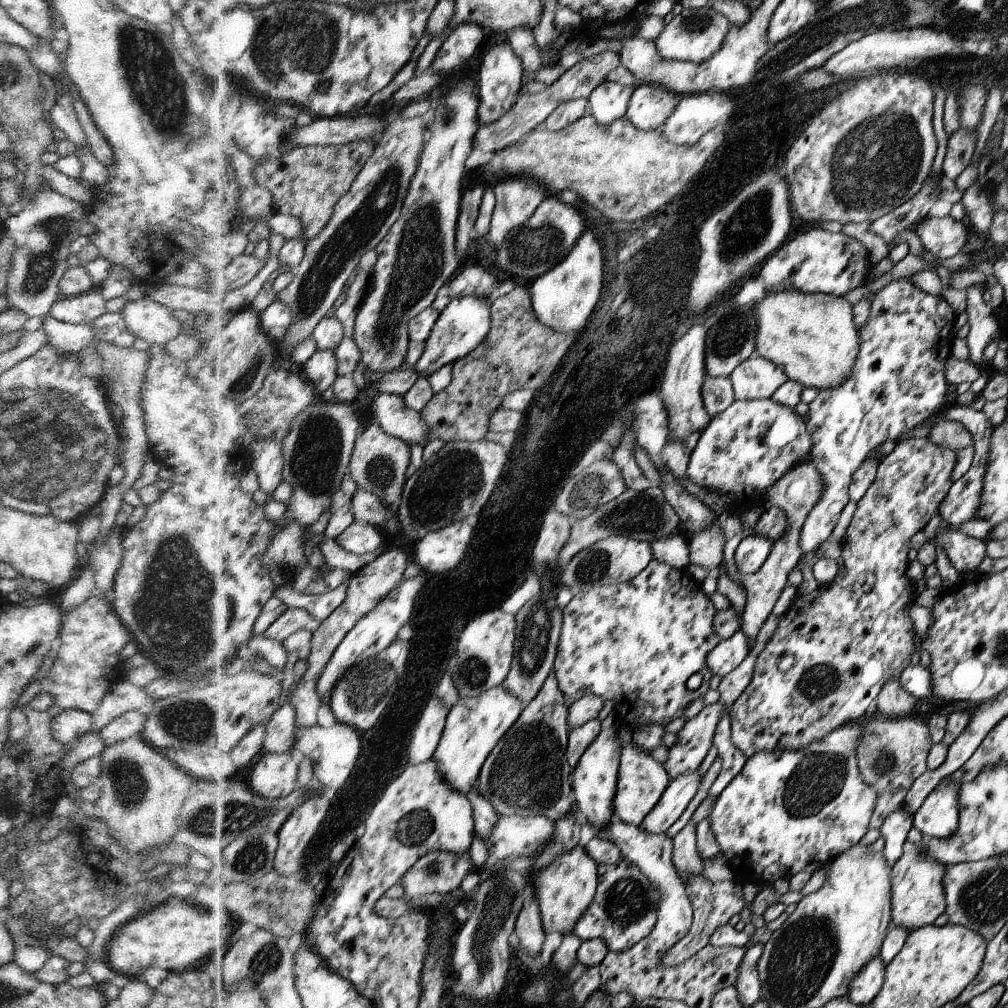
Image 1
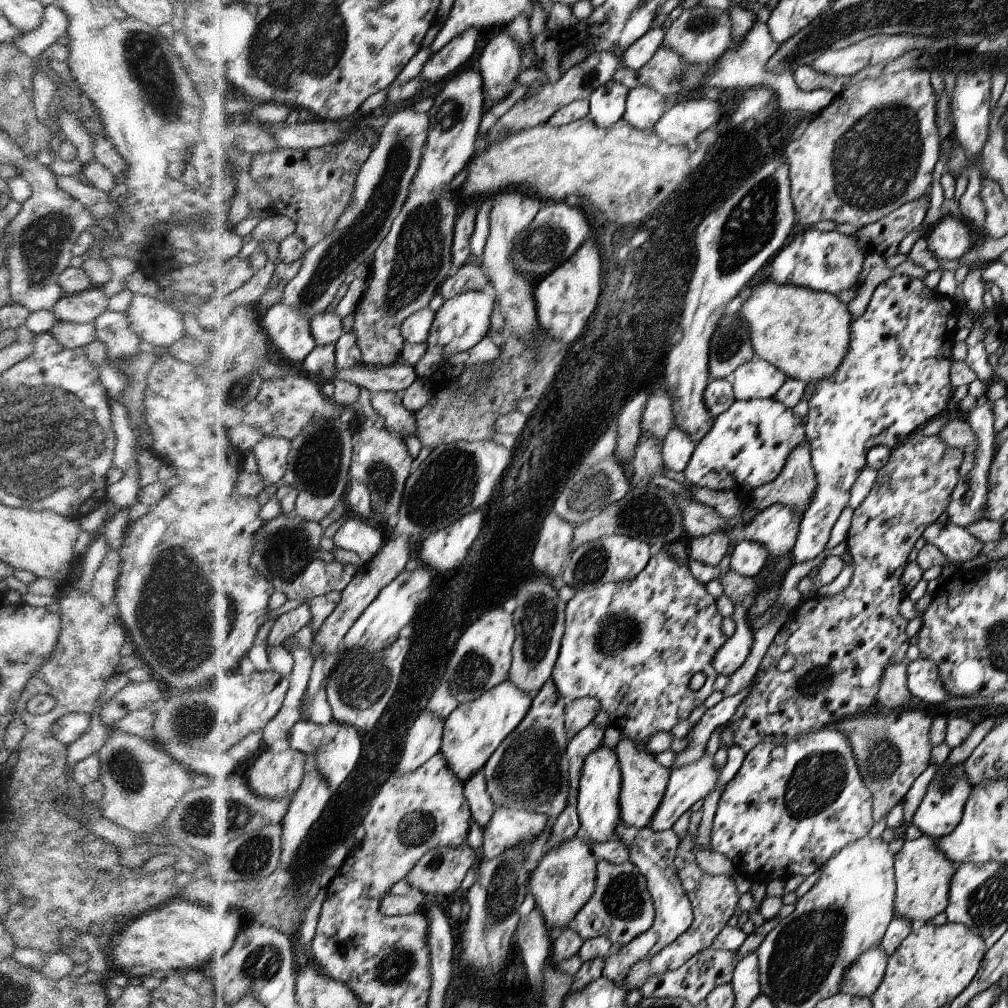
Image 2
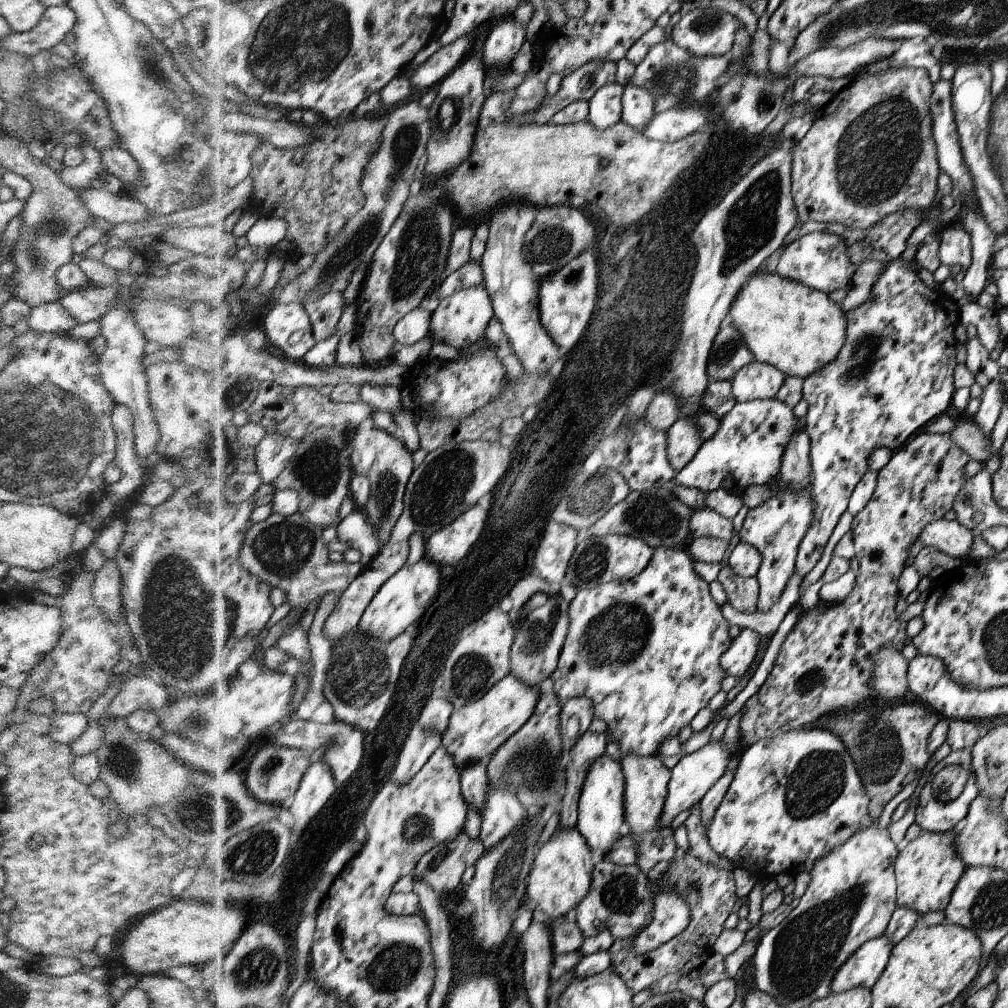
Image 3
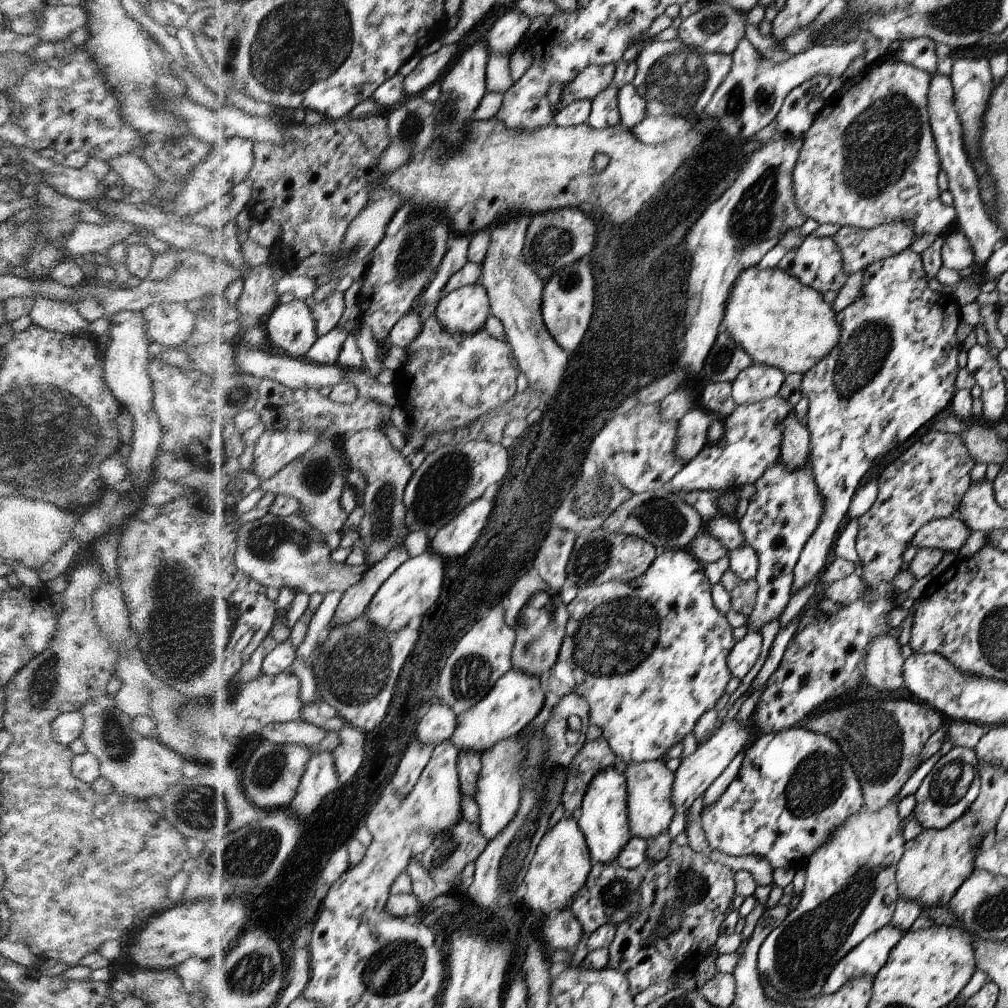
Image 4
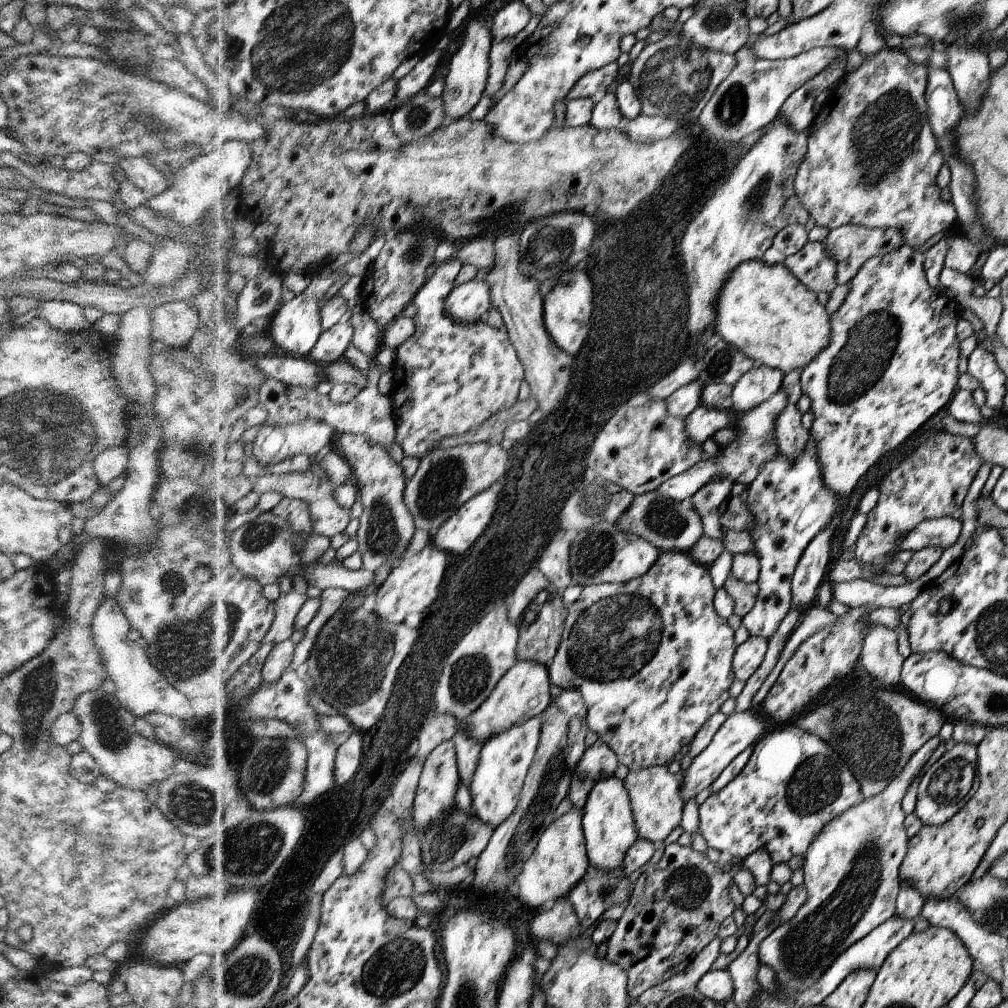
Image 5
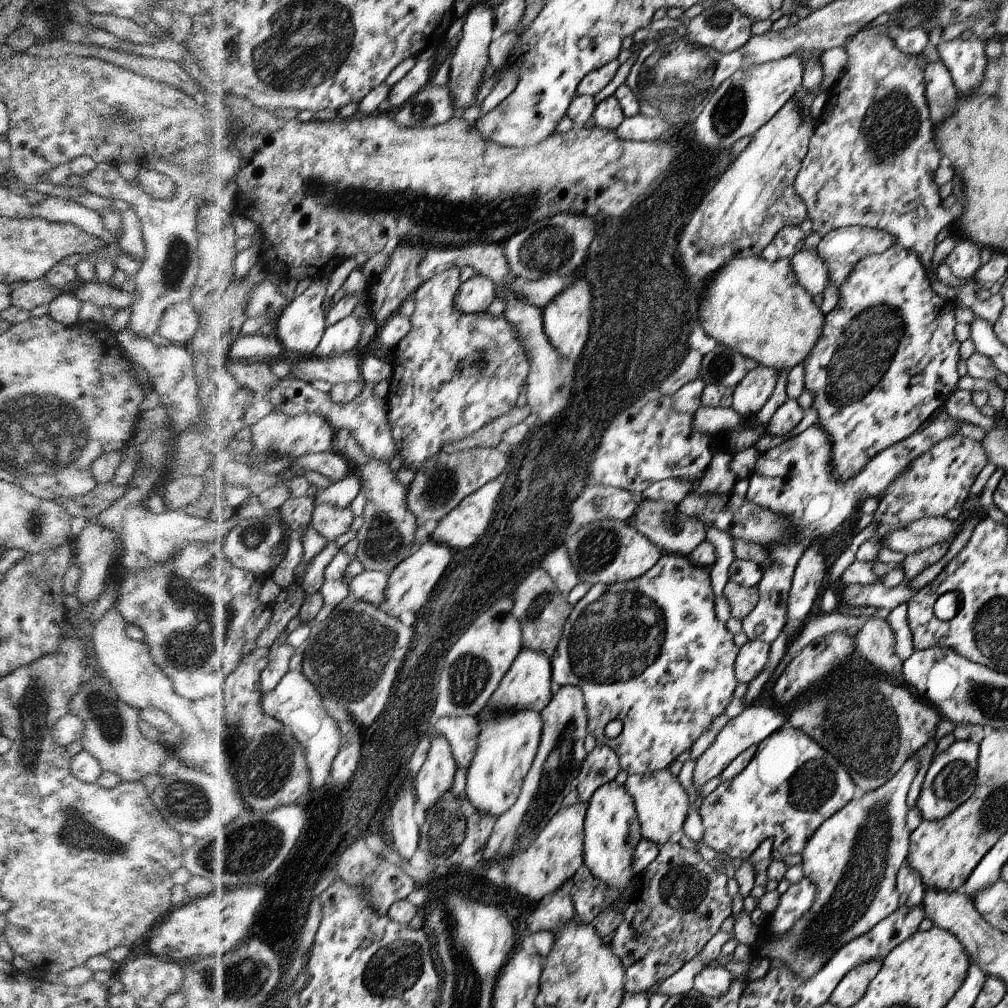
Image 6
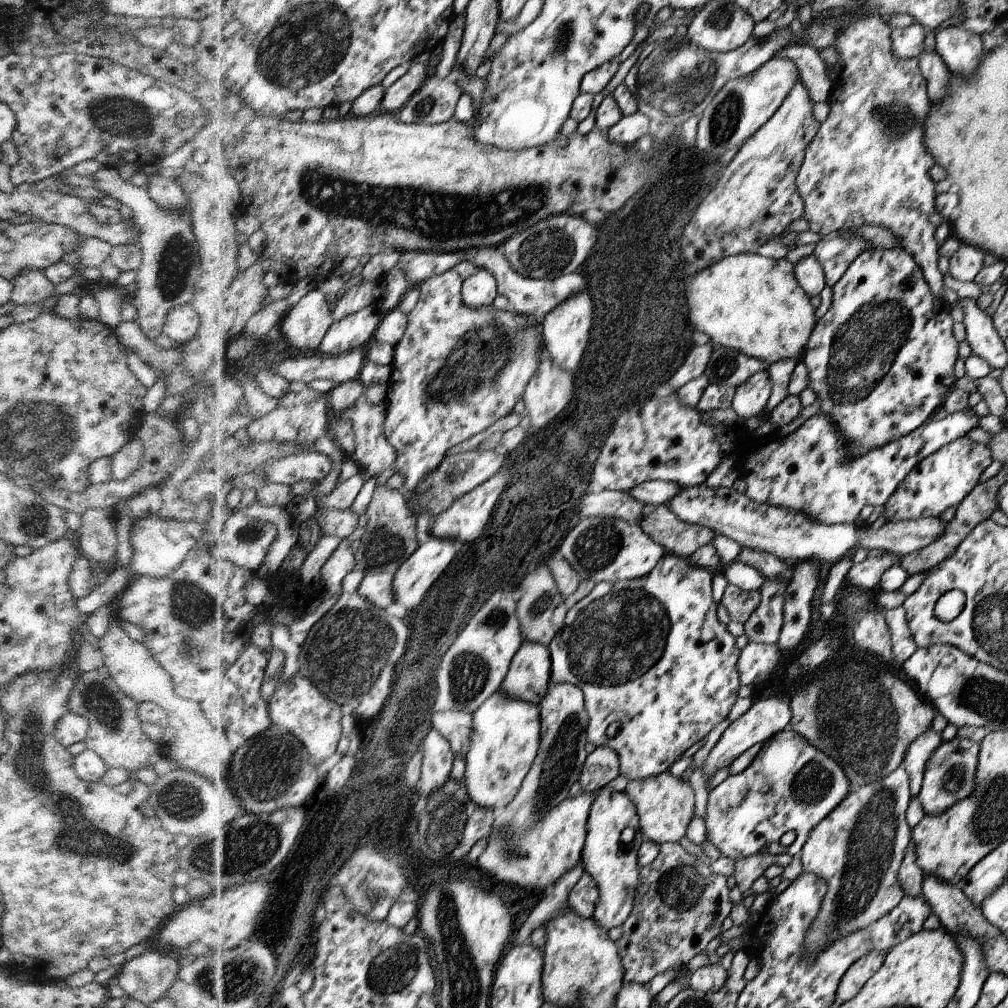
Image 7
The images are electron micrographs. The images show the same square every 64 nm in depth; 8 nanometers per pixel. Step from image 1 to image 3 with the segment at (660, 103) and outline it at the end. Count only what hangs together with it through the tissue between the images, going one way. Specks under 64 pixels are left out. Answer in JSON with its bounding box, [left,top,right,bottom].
[621,84,656,131]

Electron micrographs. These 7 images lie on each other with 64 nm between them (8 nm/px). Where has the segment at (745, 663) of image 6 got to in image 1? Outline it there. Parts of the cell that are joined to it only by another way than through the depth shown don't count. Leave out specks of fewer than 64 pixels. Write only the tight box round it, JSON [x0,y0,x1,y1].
[707,626,749,676]

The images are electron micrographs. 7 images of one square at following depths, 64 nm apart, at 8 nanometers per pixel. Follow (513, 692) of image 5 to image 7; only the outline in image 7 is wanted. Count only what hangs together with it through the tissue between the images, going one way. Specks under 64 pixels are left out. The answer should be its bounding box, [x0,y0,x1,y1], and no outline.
[501,641,551,706]

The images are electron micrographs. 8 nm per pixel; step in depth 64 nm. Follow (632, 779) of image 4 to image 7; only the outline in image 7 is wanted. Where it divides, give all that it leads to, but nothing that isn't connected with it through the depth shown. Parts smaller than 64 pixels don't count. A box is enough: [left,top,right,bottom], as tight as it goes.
[624,771,694,845]

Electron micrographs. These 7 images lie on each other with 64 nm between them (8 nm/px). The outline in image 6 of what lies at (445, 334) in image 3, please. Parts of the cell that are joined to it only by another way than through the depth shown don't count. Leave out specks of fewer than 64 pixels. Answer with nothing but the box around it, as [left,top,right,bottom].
[457,275,496,314]

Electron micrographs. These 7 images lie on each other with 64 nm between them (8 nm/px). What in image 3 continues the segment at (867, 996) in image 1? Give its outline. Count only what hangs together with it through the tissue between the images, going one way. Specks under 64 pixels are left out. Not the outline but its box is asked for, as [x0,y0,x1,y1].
[832,934,893,993]

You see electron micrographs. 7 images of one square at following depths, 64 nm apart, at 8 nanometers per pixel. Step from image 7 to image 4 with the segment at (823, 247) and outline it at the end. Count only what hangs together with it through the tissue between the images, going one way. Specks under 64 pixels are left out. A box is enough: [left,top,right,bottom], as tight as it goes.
[832,219,915,274]

